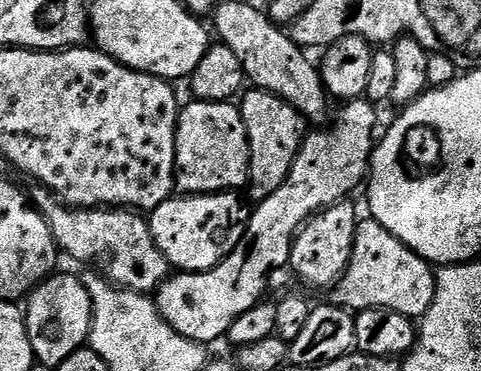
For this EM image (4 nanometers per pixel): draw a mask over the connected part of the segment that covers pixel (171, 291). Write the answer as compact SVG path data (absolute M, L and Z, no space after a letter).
M362 98L360 100L351 100L340 105L341 113L337 116L337 121L334 122L330 128L325 128L322 132L313 132L310 131L306 135L305 139L301 141L301 149L297 152L297 157L295 162L291 166L291 170L287 174L287 178L283 182L283 186L279 186L279 190L268 193L264 197L265 200L262 202L258 208L254 207L249 214L249 225L247 230L243 234L243 238L239 242L239 246L235 246L235 250L229 255L226 260L219 262L219 266L215 266L211 270L206 272L177 272L176 274L170 275L164 282L161 284L160 288L157 289L155 293L155 303L157 306L157 313L165 322L170 326L171 330L177 331L183 338L189 339L191 342L195 342L199 345L211 346L215 343L216 340L224 341L229 335L231 330L231 322L235 322L235 318L239 318L239 314L247 314L247 310L254 308L256 304L262 303L266 299L265 296L265 287L269 284L269 275L272 272L277 272L282 267L283 269L288 265L289 255L293 249L293 242L297 239L298 232L304 228L305 223L311 219L311 217L316 216L318 212L321 212L325 208L332 208L334 204L340 204L346 198L352 197L349 196L357 187L362 187L363 181L366 179L368 170L369 170L369 161L373 155L373 150L375 147L375 135L373 136L373 131L377 128L377 112L378 109L374 105L370 104L368 99Z

